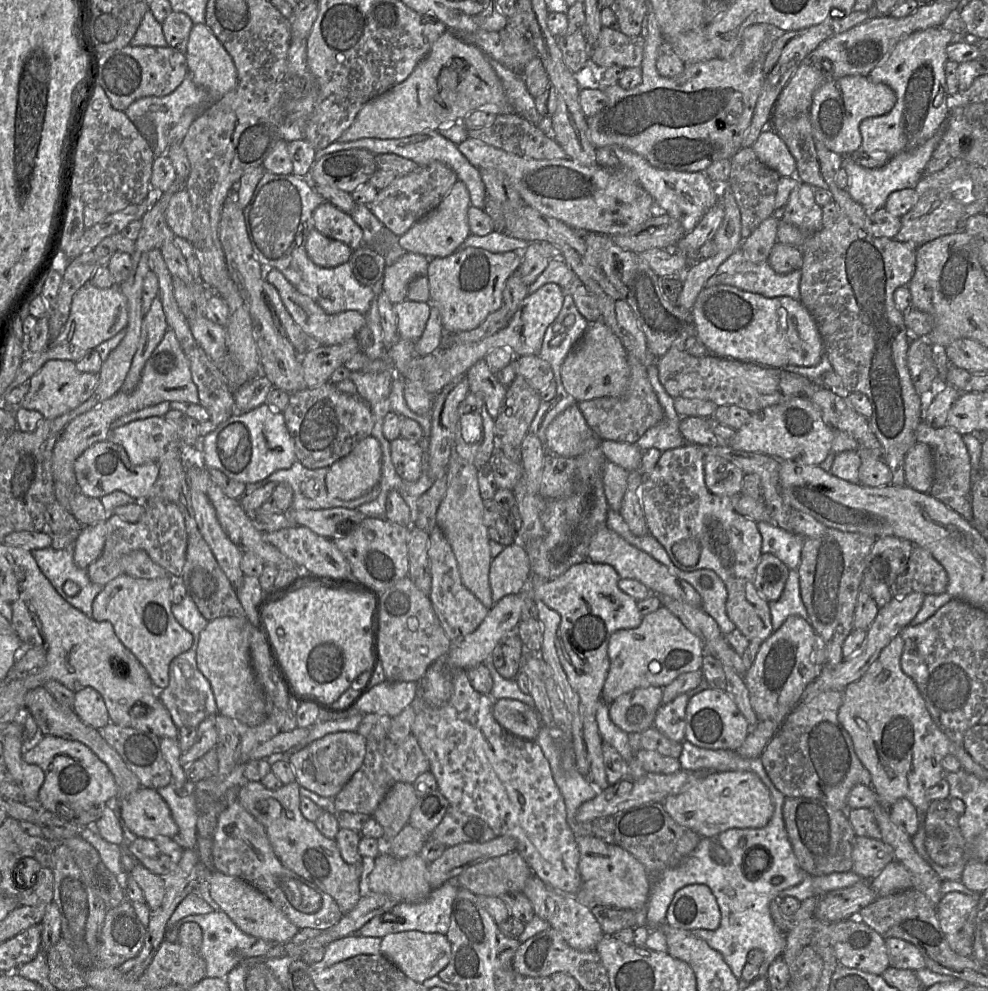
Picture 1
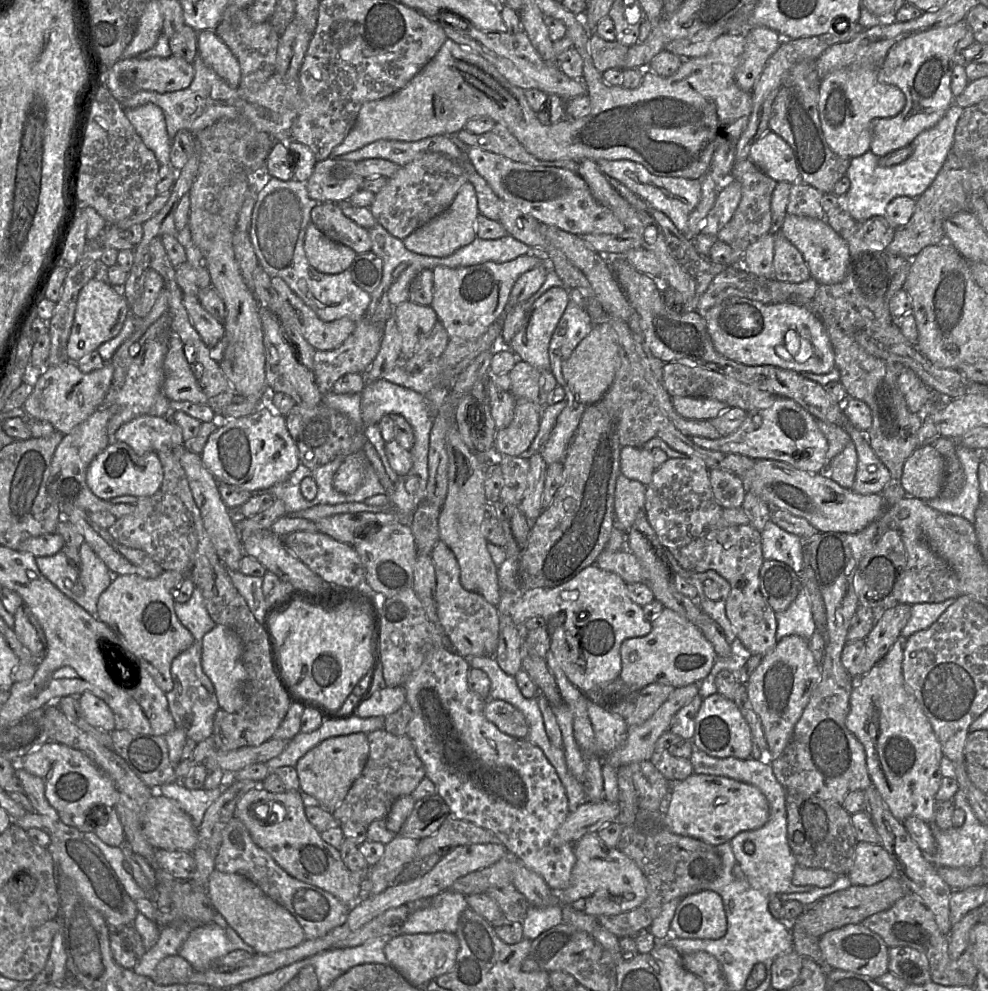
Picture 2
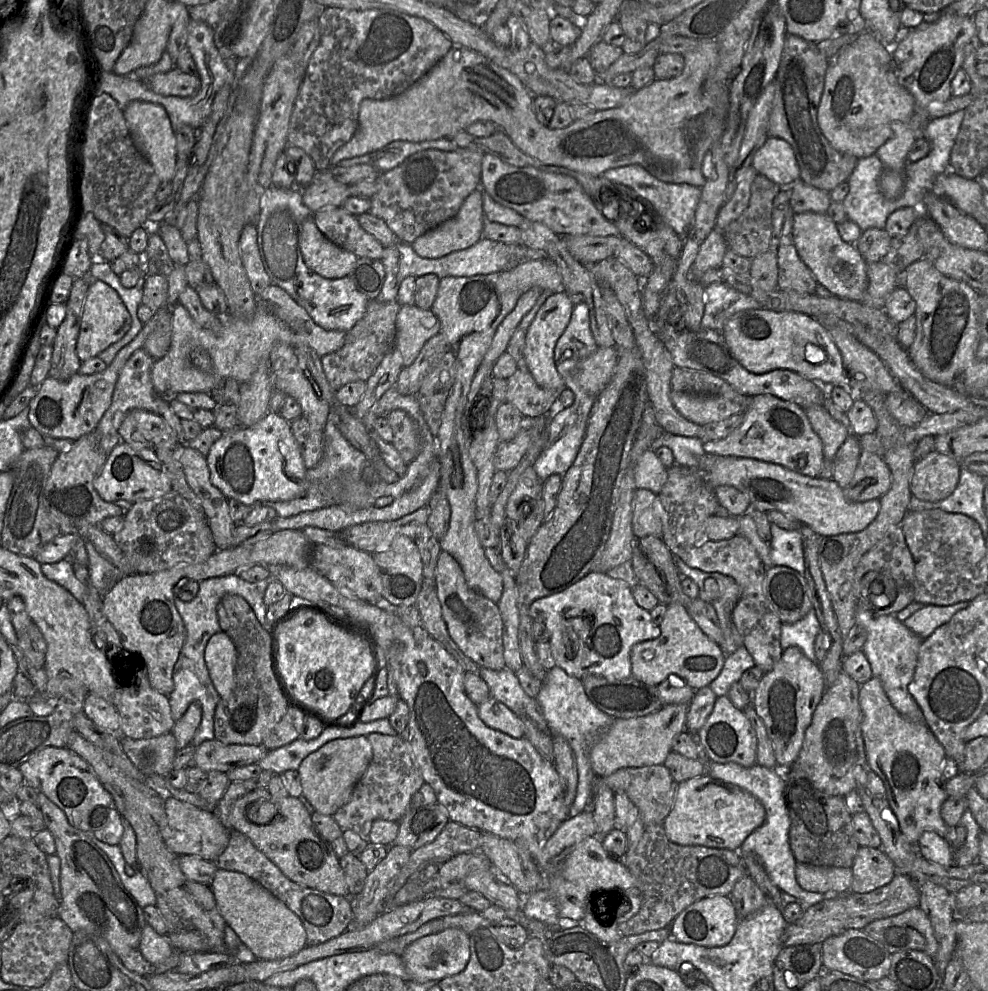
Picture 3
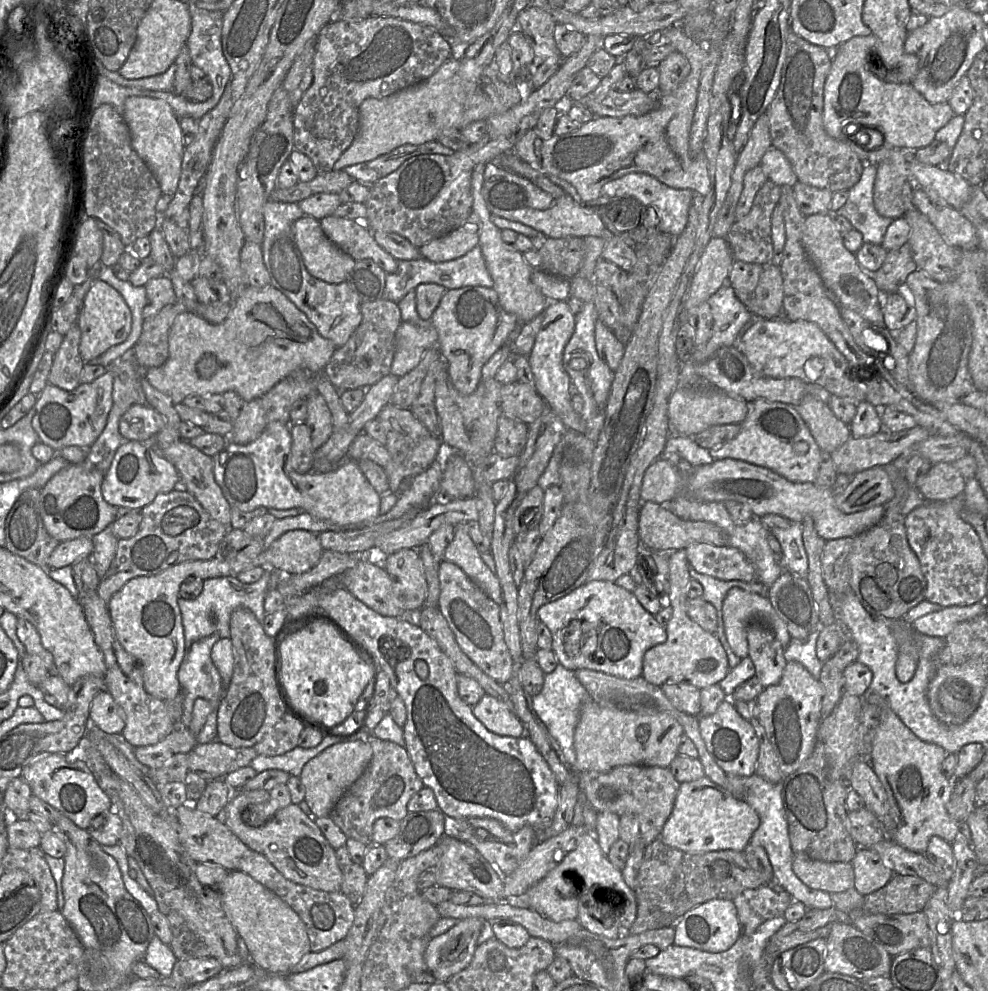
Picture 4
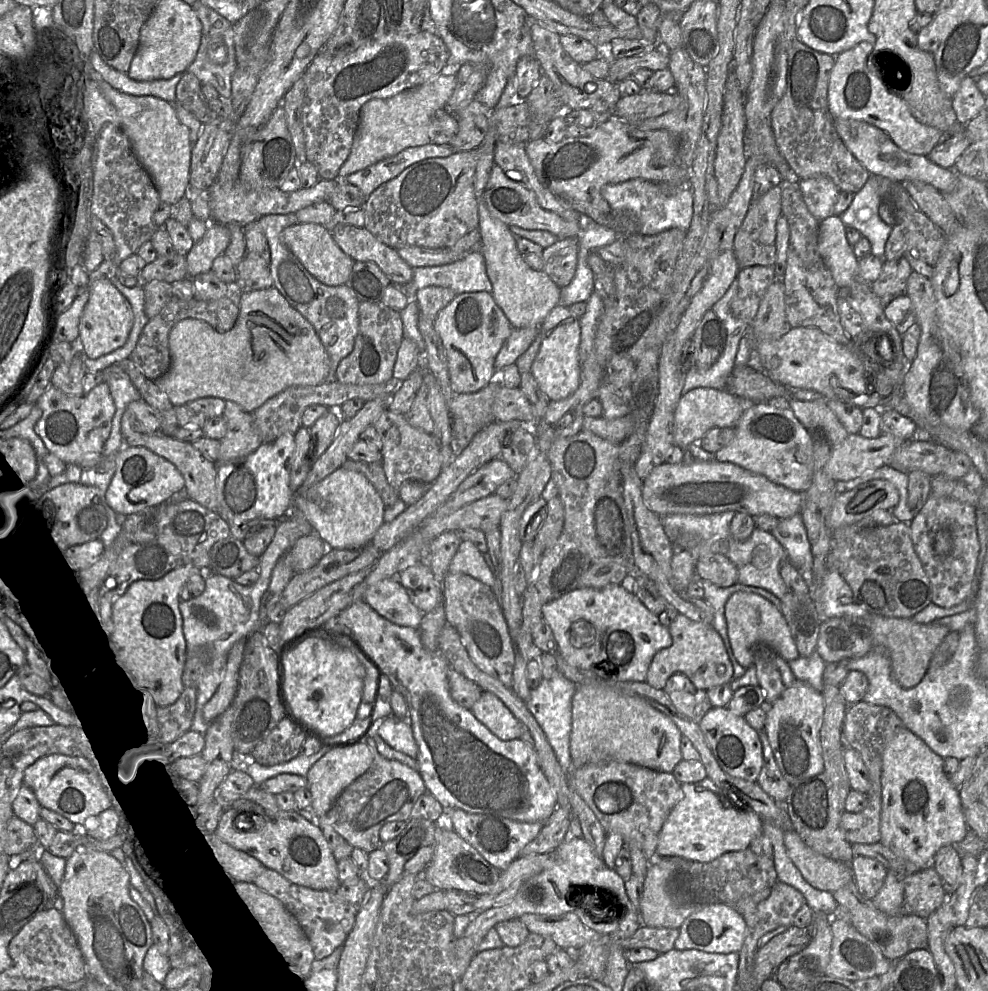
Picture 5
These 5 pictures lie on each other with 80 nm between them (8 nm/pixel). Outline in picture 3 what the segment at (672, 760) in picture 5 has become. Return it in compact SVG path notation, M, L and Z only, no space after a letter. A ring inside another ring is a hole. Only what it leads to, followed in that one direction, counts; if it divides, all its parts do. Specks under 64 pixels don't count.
M667 704L657 712L634 718L615 718L590 751L590 762L597 777L613 774L619 769L663 765L672 751L673 739L686 730L689 704Z

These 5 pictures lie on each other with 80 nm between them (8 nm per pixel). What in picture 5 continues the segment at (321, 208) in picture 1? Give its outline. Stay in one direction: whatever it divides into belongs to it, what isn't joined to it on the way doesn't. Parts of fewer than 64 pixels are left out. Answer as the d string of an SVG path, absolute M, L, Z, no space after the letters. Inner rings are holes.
M337 225L330 230L339 248L354 261L374 262L392 284L403 288L413 277L413 268L397 253L378 240L365 227Z

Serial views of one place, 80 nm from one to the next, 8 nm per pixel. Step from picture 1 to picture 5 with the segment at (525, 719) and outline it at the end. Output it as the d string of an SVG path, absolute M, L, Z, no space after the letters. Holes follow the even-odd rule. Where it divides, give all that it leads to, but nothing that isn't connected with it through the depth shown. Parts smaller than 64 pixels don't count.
M483 691L471 711L476 719L499 739L521 738L522 726L520 722L495 694Z

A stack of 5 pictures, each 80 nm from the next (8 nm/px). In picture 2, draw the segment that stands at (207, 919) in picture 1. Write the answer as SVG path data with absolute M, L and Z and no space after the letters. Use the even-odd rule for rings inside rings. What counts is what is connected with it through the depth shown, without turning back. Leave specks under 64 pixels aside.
M212 921L194 927L179 949L195 971L203 972L227 953L234 950L255 952L230 926L221 927Z

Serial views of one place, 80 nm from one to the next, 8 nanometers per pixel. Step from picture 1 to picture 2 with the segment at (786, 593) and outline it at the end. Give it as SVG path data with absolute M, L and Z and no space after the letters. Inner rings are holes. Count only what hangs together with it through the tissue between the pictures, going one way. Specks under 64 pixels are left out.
M803 587L789 607L784 611L776 612L775 617L777 642L788 635L798 635L809 642L816 630L810 601Z

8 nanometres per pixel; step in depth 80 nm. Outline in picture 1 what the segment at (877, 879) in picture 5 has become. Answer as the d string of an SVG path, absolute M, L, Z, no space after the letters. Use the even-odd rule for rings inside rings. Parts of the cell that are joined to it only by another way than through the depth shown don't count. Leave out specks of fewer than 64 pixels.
M856 835L852 852L852 871L862 880L876 877L893 858L893 848L881 839Z

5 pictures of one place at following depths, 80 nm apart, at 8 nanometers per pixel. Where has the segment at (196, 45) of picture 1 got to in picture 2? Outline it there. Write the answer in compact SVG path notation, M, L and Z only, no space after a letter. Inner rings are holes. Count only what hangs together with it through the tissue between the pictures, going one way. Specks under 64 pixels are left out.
M214 31L198 32L197 51L206 65L214 70L230 87L238 87L241 78L239 62Z

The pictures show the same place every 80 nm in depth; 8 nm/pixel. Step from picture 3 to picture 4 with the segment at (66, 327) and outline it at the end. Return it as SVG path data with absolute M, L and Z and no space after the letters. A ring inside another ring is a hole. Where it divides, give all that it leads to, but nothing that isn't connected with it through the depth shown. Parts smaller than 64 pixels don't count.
M77 322L63 336L61 346L54 353L48 383L66 391L77 388L86 362L79 353L81 332Z

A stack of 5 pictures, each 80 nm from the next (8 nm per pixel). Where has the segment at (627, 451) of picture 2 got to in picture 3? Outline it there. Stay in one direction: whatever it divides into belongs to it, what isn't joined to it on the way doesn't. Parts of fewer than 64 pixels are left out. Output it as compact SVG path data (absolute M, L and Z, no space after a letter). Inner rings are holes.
M653 450L645 451L634 465L634 479L637 488L659 494L667 481L666 468Z

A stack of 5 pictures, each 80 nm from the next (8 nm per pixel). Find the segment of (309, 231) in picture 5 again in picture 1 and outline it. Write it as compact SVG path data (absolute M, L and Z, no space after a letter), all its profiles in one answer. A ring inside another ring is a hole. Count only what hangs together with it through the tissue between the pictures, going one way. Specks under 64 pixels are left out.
M315 228L308 233L305 247L310 260L323 268L334 268L349 262L353 253L343 242L331 239Z

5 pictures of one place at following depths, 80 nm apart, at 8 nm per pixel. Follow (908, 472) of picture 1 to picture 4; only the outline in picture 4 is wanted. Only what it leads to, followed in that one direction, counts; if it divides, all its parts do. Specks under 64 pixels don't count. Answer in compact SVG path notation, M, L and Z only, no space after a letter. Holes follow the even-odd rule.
M939 462L918 478L915 488L927 501L948 501L963 494L965 480L952 463Z

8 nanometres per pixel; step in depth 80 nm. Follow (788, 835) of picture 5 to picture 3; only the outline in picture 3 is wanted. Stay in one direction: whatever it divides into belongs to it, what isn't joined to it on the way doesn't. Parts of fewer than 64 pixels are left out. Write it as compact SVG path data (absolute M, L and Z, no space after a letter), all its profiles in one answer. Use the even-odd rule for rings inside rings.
M797 862L795 876L805 890L825 893L830 890L838 893L851 891L853 871L849 867L817 866Z

